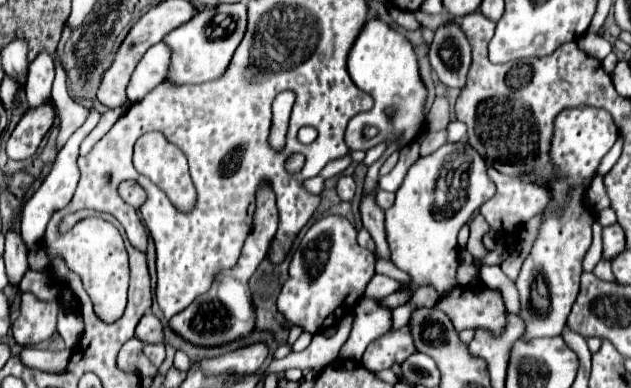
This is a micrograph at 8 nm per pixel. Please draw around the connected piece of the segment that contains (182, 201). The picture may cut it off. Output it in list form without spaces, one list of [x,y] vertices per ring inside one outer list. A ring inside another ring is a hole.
[[[146,133],[136,141],[134,167],[142,175],[146,175],[154,185],[158,185],[174,201],[174,205],[178,205],[178,209],[186,211],[186,209],[194,207],[194,195],[196,193],[194,193],[194,185],[190,181],[188,161],[178,147],[174,147],[172,143],[166,141],[166,137],[162,133]]]

